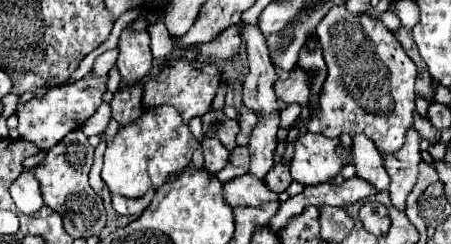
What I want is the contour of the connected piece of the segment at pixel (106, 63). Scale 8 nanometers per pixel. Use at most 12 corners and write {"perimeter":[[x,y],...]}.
{"perimeter":[[118,47],[104,52],[95,60],[92,73],[108,75],[116,64]]}

